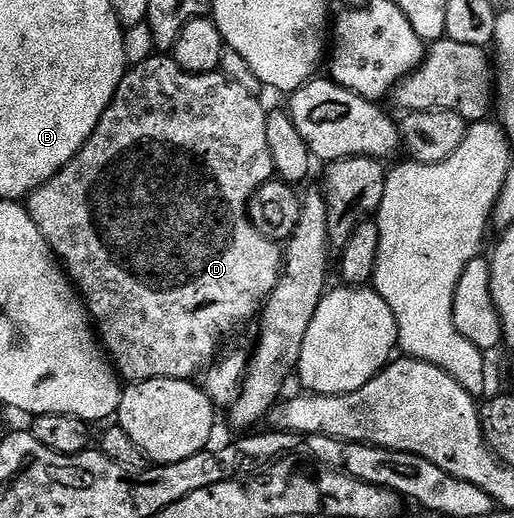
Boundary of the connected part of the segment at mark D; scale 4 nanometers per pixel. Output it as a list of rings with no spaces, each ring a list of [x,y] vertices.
[[[161,53],[143,61],[143,65],[126,70],[111,105],[107,105],[95,133],[91,133],[83,149],[79,149],[76,157],[55,178],[47,180],[27,199],[29,216],[84,299],[102,348],[118,376],[129,383],[148,379],[193,379],[197,374],[208,372],[218,358],[217,350],[225,335],[243,326],[248,319],[258,318],[281,276],[282,248],[260,235],[249,220],[251,197],[275,175],[271,145],[267,145],[267,107],[260,103],[262,100],[258,96],[247,93],[240,81],[232,83],[229,79],[232,78],[221,73],[189,75],[175,60]]]

